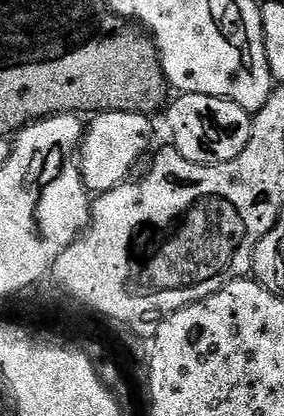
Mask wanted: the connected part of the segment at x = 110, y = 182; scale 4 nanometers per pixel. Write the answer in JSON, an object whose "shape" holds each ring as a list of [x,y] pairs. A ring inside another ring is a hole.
{"shape":[[[108,110],[95,114],[89,119],[84,130],[82,149],[80,151],[80,165],[82,179],[86,182],[86,189],[95,195],[107,194],[131,177],[134,165],[151,153],[150,145],[154,142],[154,126],[149,117],[132,112],[116,112]]]}

